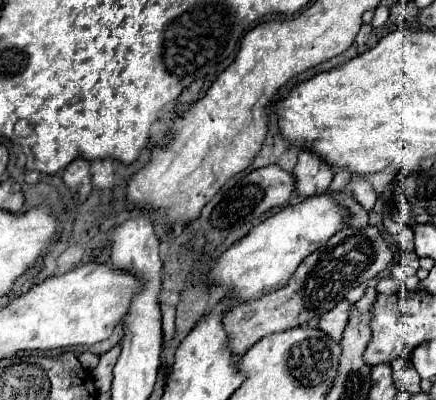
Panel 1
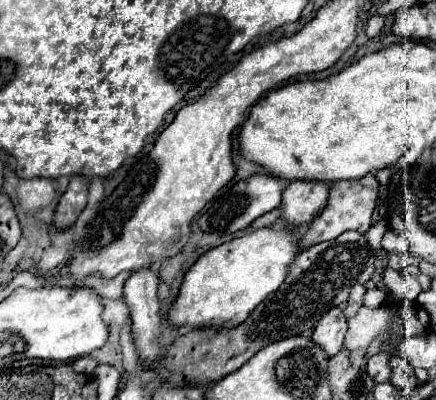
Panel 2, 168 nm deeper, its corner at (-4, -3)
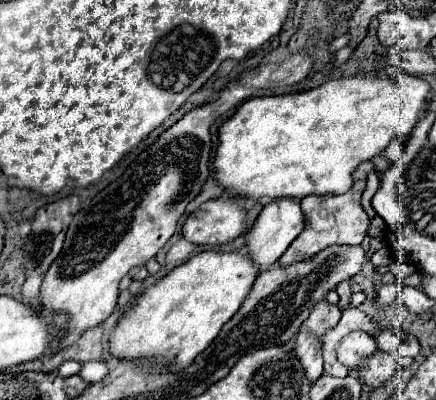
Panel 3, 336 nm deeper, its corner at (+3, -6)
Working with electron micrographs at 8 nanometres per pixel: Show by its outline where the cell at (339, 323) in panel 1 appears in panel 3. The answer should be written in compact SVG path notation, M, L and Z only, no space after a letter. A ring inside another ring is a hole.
M326 298L324 302L316 302L312 308L310 318L300 326L300 332L296 336L294 354L300 358L306 378L310 382L316 382L322 376L322 334L328 328L334 328L340 320L340 308L338 304L330 304Z

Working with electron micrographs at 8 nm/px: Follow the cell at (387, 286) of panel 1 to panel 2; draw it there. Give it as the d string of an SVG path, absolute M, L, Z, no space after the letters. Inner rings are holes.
M369 289L365 295L365 305L367 307L379 307L379 305L383 305L385 299L387 299L387 293L383 293L381 289Z

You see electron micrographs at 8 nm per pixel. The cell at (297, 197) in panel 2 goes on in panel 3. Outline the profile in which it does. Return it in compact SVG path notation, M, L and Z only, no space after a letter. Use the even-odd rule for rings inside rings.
M292 198L272 200L270 204L264 206L264 210L256 218L254 226L246 234L246 254L248 254L248 258L258 266L260 272L272 268L272 264L286 252L286 248L302 232L302 228L304 228L304 214L300 210L298 200L292 200Z

